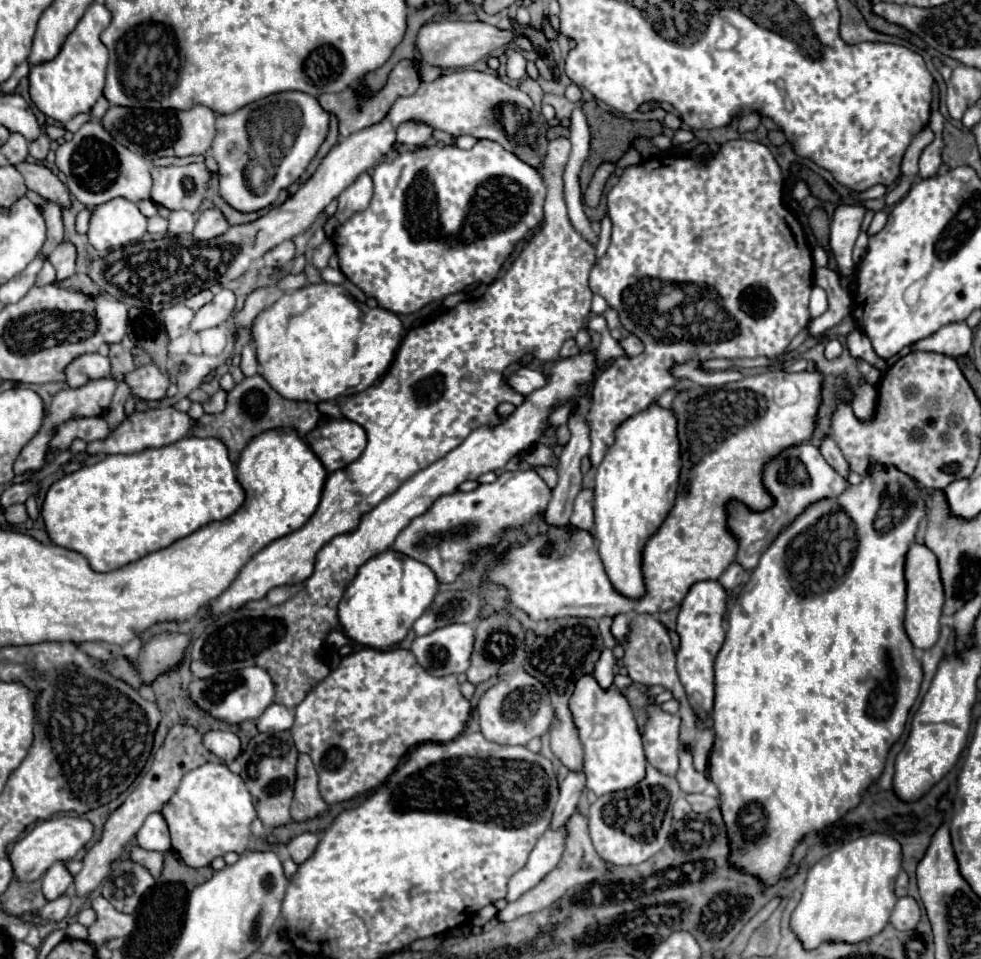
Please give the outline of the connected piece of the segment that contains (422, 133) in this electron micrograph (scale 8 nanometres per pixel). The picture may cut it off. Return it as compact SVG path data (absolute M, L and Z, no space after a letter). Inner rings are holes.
M403 123L397 129L397 143L403 147L423 147L431 141L433 129L425 123Z

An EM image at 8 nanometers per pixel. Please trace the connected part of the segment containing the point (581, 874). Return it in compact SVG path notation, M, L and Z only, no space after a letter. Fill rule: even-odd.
M575 813L569 823L567 823L567 843L565 843L565 853L561 857L561 863L533 889L529 889L523 897L519 897L517 901L509 903L503 911L499 911L499 919L501 921L513 921L521 915L527 915L527 913L535 913L535 911L541 911L545 907L549 907L551 903L555 903L559 897L563 897L571 887L579 887L579 885L585 885L585 883L591 883L603 875L607 875L609 869L605 867L605 861L597 855L591 839L589 839L589 831L587 831L587 819L579 813Z

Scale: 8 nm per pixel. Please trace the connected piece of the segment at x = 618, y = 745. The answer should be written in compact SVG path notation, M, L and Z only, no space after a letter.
M585 675L585 679L577 681L569 707L573 711L573 717L577 719L577 729L585 749L587 789L601 797L613 791L629 789L645 779L647 761L643 755L641 733L627 699L615 687L611 687L609 691L601 691L593 675Z

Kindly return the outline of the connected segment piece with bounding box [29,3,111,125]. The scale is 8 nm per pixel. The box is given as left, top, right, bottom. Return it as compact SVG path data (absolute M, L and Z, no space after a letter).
M91 3L73 33L63 43L59 55L29 71L29 93L33 103L59 123L67 123L79 113L89 113L97 99L103 95L107 73L107 47L101 43L101 31L111 23L111 13L101 3Z

